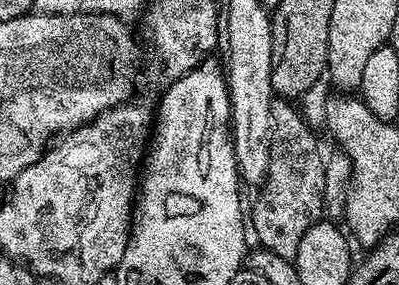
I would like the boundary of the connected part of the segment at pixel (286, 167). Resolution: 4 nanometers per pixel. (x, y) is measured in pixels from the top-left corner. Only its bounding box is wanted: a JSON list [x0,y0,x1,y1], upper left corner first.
[251,96,327,260]

